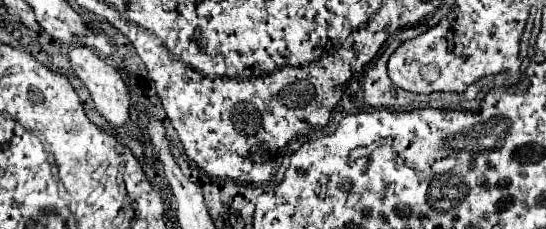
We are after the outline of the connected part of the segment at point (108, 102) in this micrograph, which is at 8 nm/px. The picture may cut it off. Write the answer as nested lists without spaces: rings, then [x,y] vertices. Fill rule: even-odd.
[[[73,47],[69,59],[77,77],[87,85],[97,111],[115,127],[127,125],[131,95],[117,69],[101,61],[87,47]]]

